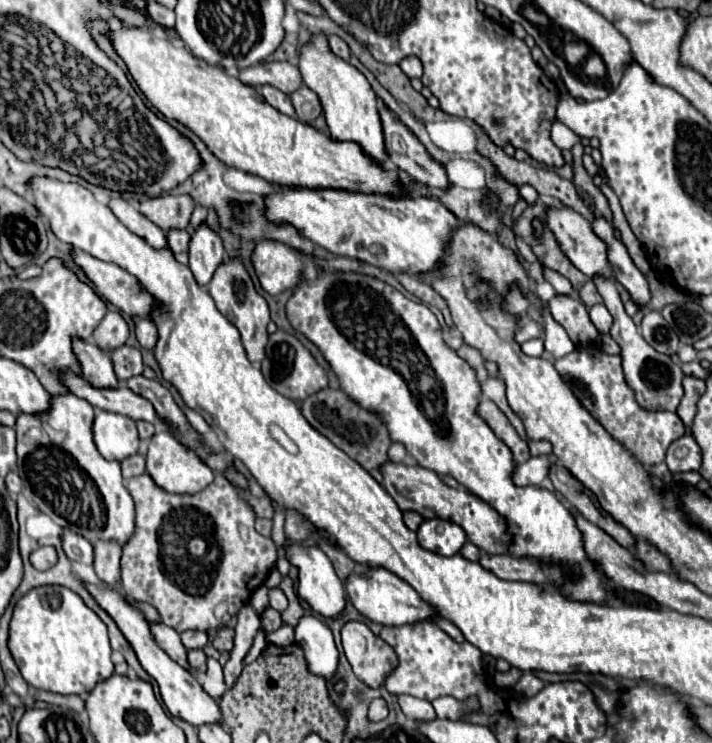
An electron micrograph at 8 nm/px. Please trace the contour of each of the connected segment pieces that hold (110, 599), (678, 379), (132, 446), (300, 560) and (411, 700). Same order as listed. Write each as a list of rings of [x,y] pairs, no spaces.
[[[86,585],[86,589],[94,595],[94,599],[102,605],[104,611],[108,611],[108,615],[116,621],[118,629],[124,633],[124,637],[130,641],[130,645],[134,647],[142,667],[156,679],[158,687],[160,687],[160,695],[164,699],[164,705],[168,707],[170,715],[172,717],[180,717],[184,719],[186,723],[194,725],[194,727],[200,727],[200,725],[220,725],[222,723],[222,713],[220,713],[220,707],[218,703],[202,689],[202,685],[196,681],[196,677],[186,671],[184,667],[176,665],[176,661],[172,661],[168,657],[168,653],[164,649],[160,649],[156,645],[156,641],[152,639],[152,633],[150,633],[150,627],[148,627],[148,621],[146,617],[132,605],[128,605],[128,601],[124,599],[124,595],[116,593],[116,591],[110,591],[110,589],[102,589],[102,587],[96,587],[96,585]]]
[[[594,277],[594,283],[604,299],[604,305],[608,307],[608,311],[614,317],[614,325],[610,329],[610,335],[614,337],[614,341],[620,345],[622,353],[622,369],[624,369],[624,377],[628,381],[628,387],[634,391],[634,397],[638,401],[638,405],[642,409],[648,411],[676,411],[684,391],[682,391],[682,379],[684,373],[682,369],[664,353],[658,353],[656,349],[652,349],[644,337],[638,333],[638,327],[634,325],[634,321],[628,317],[628,313],[624,311],[624,305],[620,301],[618,289],[614,281],[606,281],[602,277]]]
[[[96,411],[94,419],[94,443],[104,459],[124,461],[140,453],[140,437],[136,423],[120,413]]]
[[[286,543],[286,555],[288,561],[292,565],[298,567],[300,577],[298,577],[298,595],[322,617],[326,619],[338,619],[344,613],[346,607],[346,595],[344,595],[344,587],[342,581],[338,579],[338,575],[334,573],[334,567],[330,563],[330,559],[318,549],[318,547],[302,547],[300,543]]]
[[[400,695],[398,697],[398,703],[400,703],[400,709],[404,711],[404,715],[410,719],[410,721],[430,721],[434,711],[432,711],[432,703],[430,701],[424,701],[424,699],[416,699],[416,697],[410,697],[410,695]]]

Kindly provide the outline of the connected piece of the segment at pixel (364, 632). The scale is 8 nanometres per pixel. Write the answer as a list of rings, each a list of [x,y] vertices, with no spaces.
[[[346,623],[342,627],[342,645],[354,675],[372,689],[382,687],[384,677],[396,669],[394,649],[364,623]]]

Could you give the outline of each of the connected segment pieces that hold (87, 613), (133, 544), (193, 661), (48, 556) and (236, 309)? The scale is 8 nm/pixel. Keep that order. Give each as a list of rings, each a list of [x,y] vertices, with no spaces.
[[[60,585],[36,587],[16,603],[8,645],[22,677],[36,689],[80,695],[114,673],[106,625],[74,591]]]
[[[148,473],[128,479],[126,487],[136,503],[136,533],[122,549],[122,587],[128,597],[150,603],[160,613],[162,623],[178,633],[222,627],[224,621],[230,621],[230,617],[250,601],[254,589],[258,589],[270,569],[276,567],[276,547],[272,539],[254,529],[254,509],[244,501],[242,491],[222,473],[194,495],[168,493],[160,489]]]
[[[196,649],[196,651],[190,651],[188,653],[188,663],[194,671],[198,671],[200,675],[206,673],[206,655],[202,649]]]
[[[46,545],[46,547],[36,549],[36,551],[30,555],[30,561],[32,561],[32,565],[34,565],[36,569],[44,571],[44,569],[50,569],[52,565],[56,565],[56,561],[58,561],[56,555],[58,555],[58,553],[50,553],[50,545]]]
[[[234,259],[234,261],[222,263],[208,285],[208,293],[214,299],[218,311],[240,331],[248,359],[252,363],[260,363],[264,359],[264,349],[268,343],[266,325],[270,323],[270,311],[264,297],[254,289],[254,283],[250,281],[250,275],[246,273],[242,261]]]

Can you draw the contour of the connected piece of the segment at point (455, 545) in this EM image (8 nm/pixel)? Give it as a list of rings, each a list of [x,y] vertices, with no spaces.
[[[430,519],[430,521],[424,521],[418,529],[418,543],[424,549],[444,557],[456,555],[464,545],[464,541],[466,541],[466,533],[462,531],[462,527],[458,527],[452,521]]]

